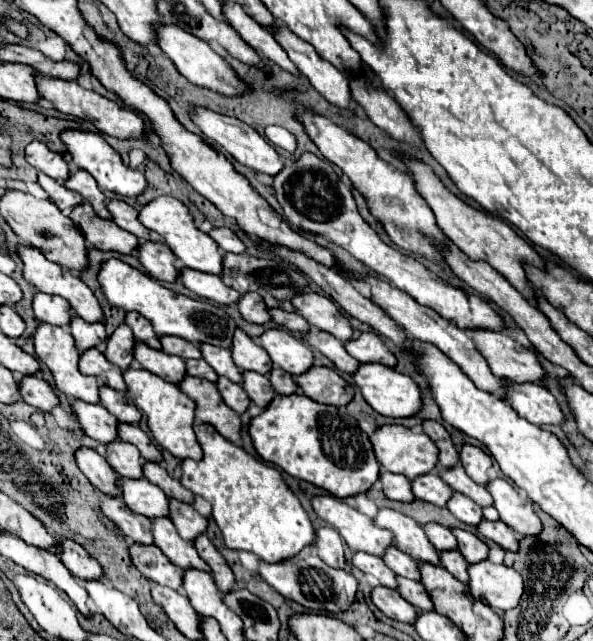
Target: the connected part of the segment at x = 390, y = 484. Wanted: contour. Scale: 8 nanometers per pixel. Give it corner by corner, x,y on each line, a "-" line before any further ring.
381,472
381,484
383,484
383,492
387,498
391,500
399,500
399,502
413,502
415,496
411,492
411,482
405,480
405,476
397,476
397,474
389,474
389,472

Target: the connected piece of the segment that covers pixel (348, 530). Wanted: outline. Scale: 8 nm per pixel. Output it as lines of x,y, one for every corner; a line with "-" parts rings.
335,496
313,498
313,510
321,520
333,526
353,552
367,552
373,556
383,556
389,546
393,546
393,534
373,524
371,518
347,506

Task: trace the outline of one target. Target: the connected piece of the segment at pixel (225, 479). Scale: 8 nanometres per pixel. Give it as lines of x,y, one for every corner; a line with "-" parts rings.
197,424
195,430
205,456
199,462
185,460
181,464
181,484
213,504
213,520
217,522
227,548
253,552
263,562
279,562
289,560
289,556
297,556
301,548
315,544
315,528
277,468
225,440
209,424

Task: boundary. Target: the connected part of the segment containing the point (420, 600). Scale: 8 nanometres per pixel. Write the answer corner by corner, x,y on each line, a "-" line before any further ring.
397,578
399,580
399,592
405,600
409,600
415,608
419,610
433,610
433,602
425,590
425,586
421,582
415,582
415,580
407,580
407,578

